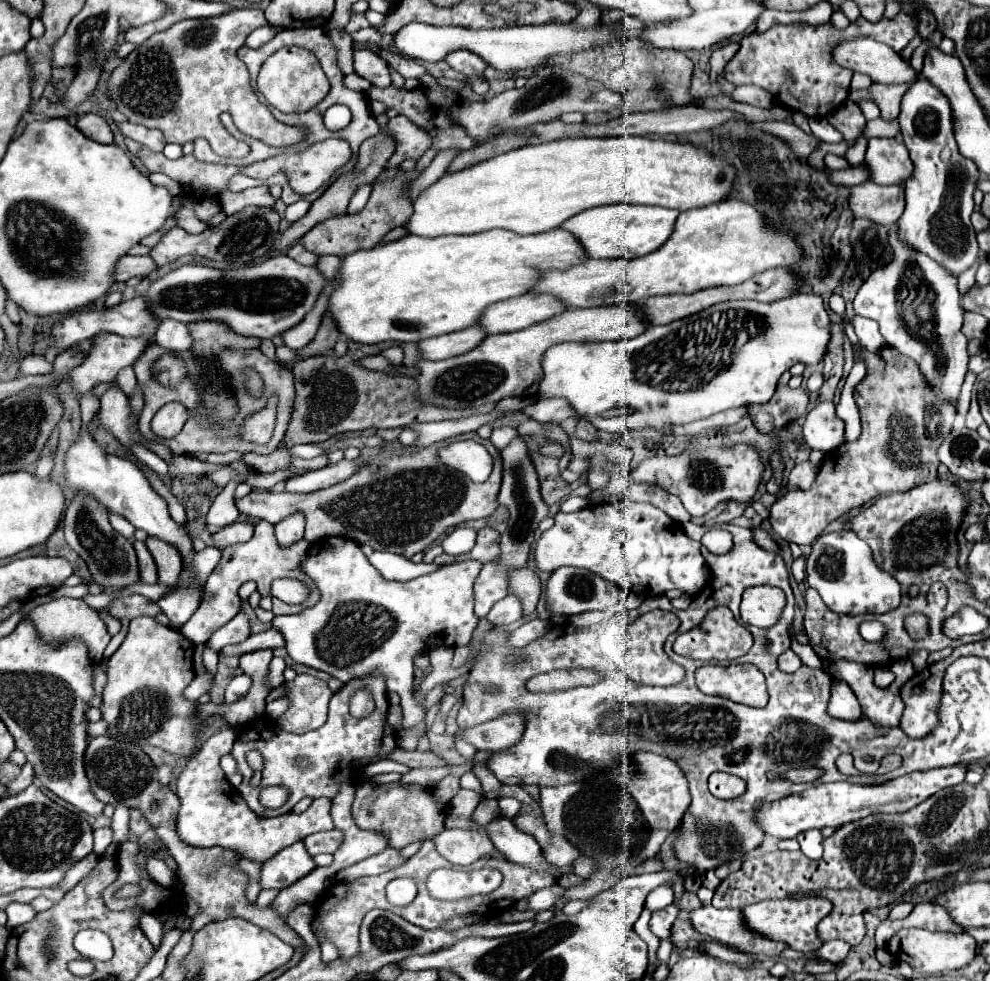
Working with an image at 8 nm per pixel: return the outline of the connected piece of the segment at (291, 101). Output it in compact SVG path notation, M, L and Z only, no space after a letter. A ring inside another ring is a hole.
M283 47L271 57L267 57L259 71L257 83L259 91L267 97L269 105L273 105L281 113L305 113L319 105L331 89L331 83L325 77L317 57L303 47Z

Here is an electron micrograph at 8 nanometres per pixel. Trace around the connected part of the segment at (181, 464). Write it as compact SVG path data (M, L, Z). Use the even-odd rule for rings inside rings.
M179 455L175 457L175 463L169 465L169 475L175 477L179 473L197 473L197 475L205 475L205 473L212 473L222 465L212 464L209 462L199 461L197 457L189 457L189 455Z

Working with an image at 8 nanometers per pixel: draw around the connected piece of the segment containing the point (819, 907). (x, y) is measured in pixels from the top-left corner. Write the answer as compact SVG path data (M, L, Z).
M801 897L801 899L761 901L761 903L745 907L741 913L743 913L743 921L749 931L753 931L765 939L771 939L771 941L783 941L795 951L809 953L809 951L815 951L817 947L821 947L821 941L817 939L817 923L829 911L831 911L831 903L827 899Z

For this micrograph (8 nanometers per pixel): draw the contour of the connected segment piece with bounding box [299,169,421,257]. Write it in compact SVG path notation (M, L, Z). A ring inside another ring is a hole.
M413 169L413 171L397 171L395 177L387 179L387 181L377 181L373 183L373 191L371 197L367 201L367 205L359 211L359 213L345 213L345 215L337 215L337 217L329 217L327 221L315 225L311 231L307 231L299 243L315 253L315 255L347 255L353 253L357 249L371 249L377 243L381 243L381 239L395 227L401 227L413 211L413 203L409 197L409 187L411 183L421 175L421 171Z

